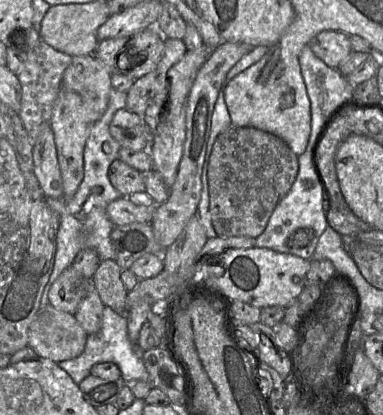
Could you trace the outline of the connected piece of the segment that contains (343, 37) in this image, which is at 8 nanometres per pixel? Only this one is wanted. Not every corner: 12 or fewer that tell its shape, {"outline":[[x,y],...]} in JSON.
{"outline":[[325,30],[308,46],[338,69],[352,52],[350,37]]}

